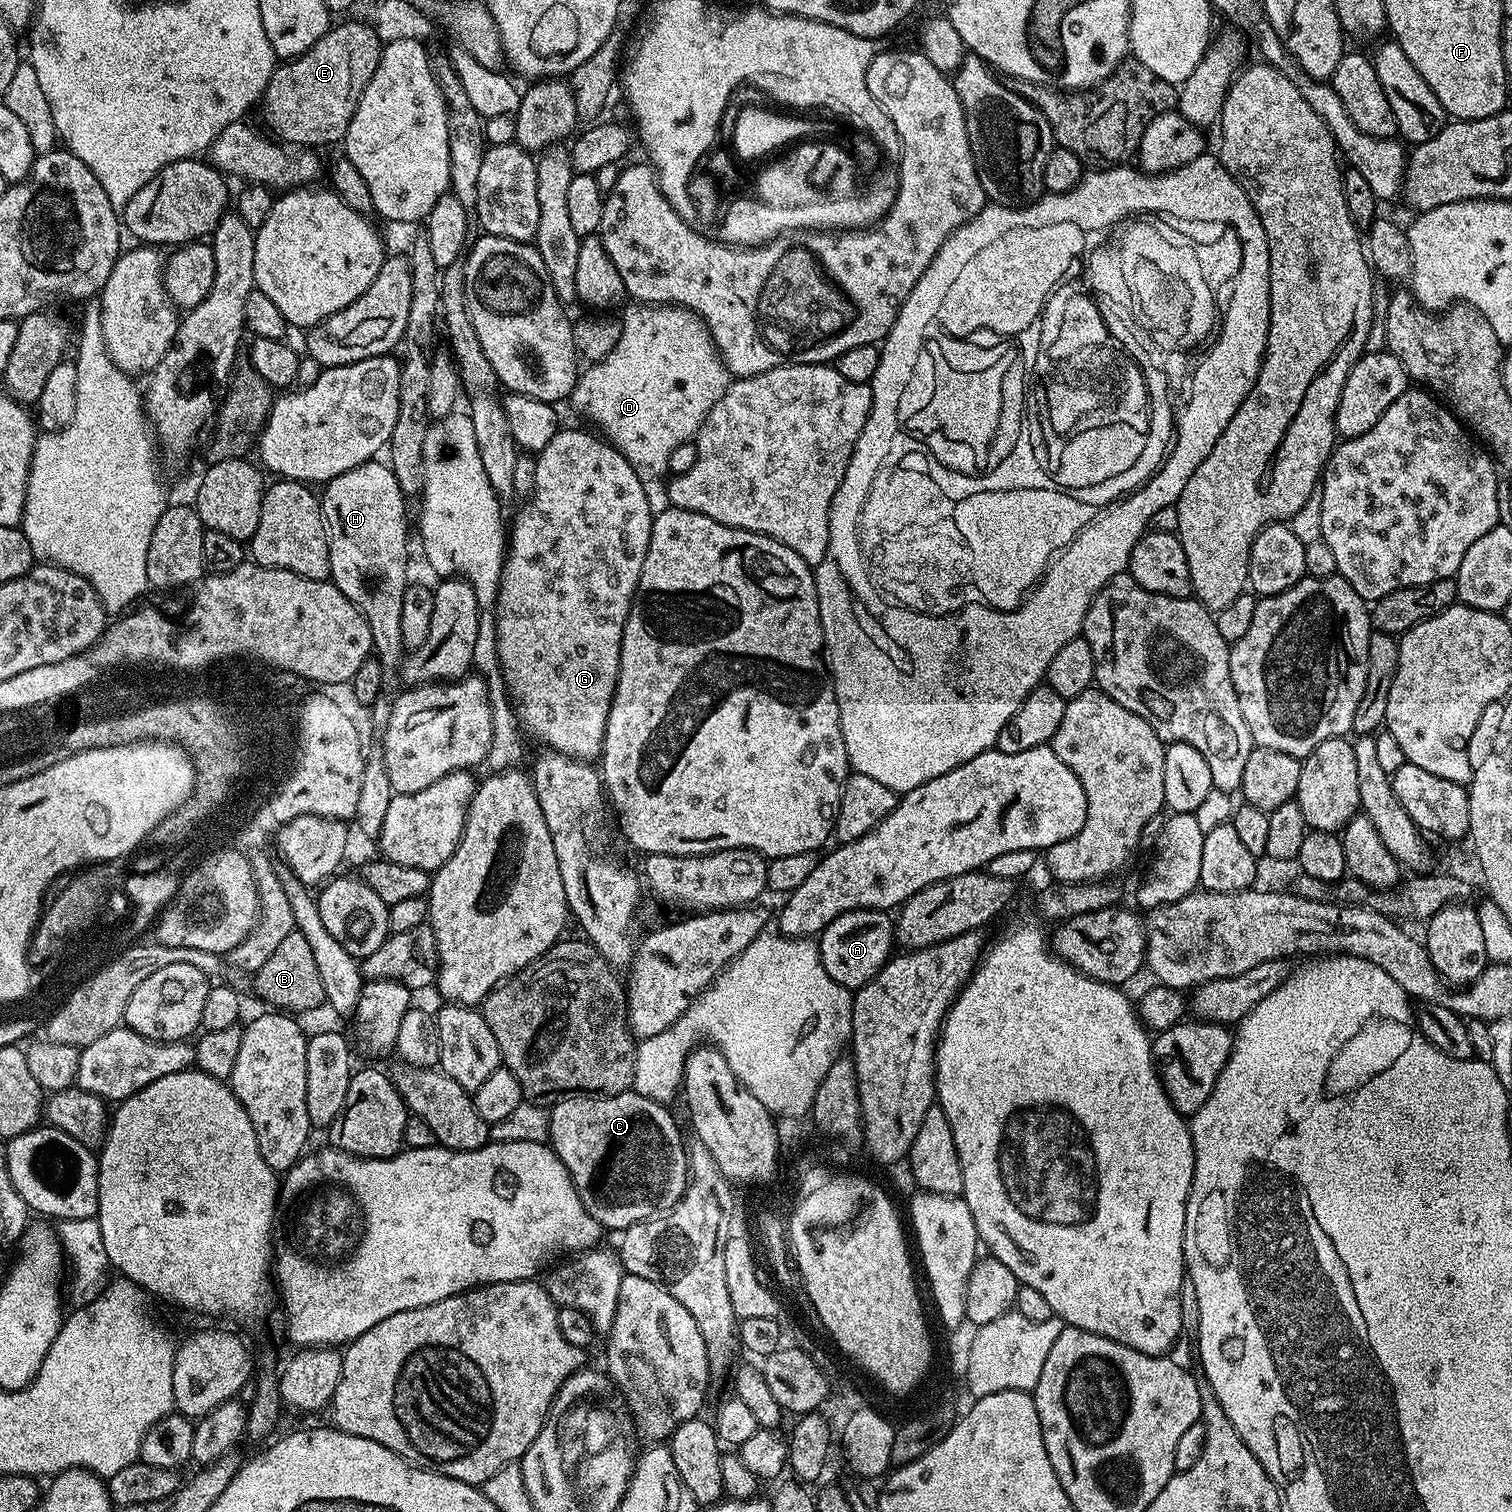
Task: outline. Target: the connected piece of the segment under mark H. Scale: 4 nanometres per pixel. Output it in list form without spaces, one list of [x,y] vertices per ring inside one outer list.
[[[376,458],[367,460],[362,466],[354,466],[354,470],[346,470],[346,474],[338,474],[338,478],[334,478],[323,485],[322,507],[324,509],[324,523],[328,525],[328,549],[330,550],[330,570],[328,574],[331,583],[335,584],[338,590],[342,590],[342,594],[346,594],[346,598],[349,602],[351,602],[351,604],[366,618],[366,622],[370,626],[370,634],[372,635],[372,652],[374,653],[375,659],[379,660],[380,667],[384,669],[380,693],[375,702],[370,706],[370,720],[372,716],[373,726],[376,727],[376,730],[383,730],[390,718],[392,702],[396,699],[402,688],[402,681],[398,675],[398,669],[406,655],[406,649],[402,642],[402,594],[406,594],[410,583],[410,577],[408,577],[408,516],[404,513],[406,497],[404,492],[399,488],[398,480],[395,474],[392,473],[391,467],[384,462],[379,464],[378,461],[379,459]]]

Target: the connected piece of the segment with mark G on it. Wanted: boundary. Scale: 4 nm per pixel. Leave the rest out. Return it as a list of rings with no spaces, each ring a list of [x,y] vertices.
[[[551,440],[535,457],[536,473],[534,474],[534,490],[530,502],[510,524],[510,535],[506,540],[504,569],[500,578],[500,589],[496,599],[496,641],[498,642],[498,658],[500,670],[504,674],[504,684],[508,695],[514,701],[517,721],[529,737],[533,736],[545,749],[560,752],[575,760],[589,762],[599,761],[600,751],[604,745],[606,718],[610,714],[612,699],[616,693],[618,670],[620,669],[620,651],[622,650],[622,634],[626,626],[628,611],[638,586],[638,578],[642,574],[642,562],[646,558],[646,550],[650,546],[650,530],[653,514],[650,502],[646,502],[644,483],[632,468],[632,463],[611,443],[600,440]]]

